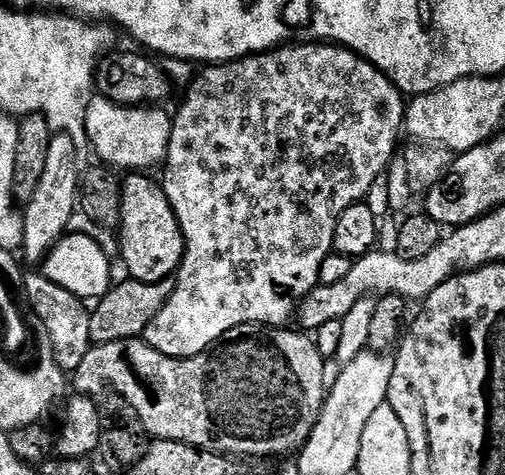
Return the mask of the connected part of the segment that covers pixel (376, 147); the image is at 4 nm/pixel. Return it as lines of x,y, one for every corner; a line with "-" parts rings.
290,43
270,49
268,53
254,53
240,61
227,61
223,65
202,68
192,78
184,93
185,102
173,117
163,184
185,240
185,257
175,274
177,286
171,299
167,299
163,311
155,315
155,319
145,328
143,334
145,342
155,351
177,358
199,356
200,353
212,349
232,329
244,325
285,327
294,320
301,300
319,284
323,261
334,252
333,236
340,216
352,205
368,198
373,184
382,180
390,162
394,160
393,152
397,149
397,136
402,136
403,133
407,104
401,90
384,73
380,73
359,54
332,43

